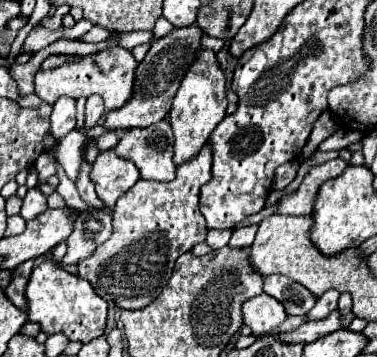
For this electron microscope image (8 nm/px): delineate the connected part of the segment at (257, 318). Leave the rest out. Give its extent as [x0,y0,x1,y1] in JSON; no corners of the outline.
[242,294,286,336]

